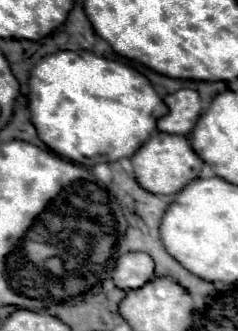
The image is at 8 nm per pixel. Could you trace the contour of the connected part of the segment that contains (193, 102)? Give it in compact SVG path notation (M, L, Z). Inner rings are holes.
M182 88L174 94L168 94L164 102L170 108L170 112L158 120L158 130L166 134L188 134L202 112L198 92Z

